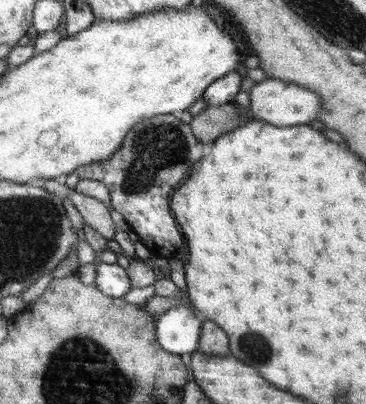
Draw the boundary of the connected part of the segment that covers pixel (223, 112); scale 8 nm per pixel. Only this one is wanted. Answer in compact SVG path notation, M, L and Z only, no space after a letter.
M229 102L221 106L208 106L200 114L193 117L190 121L190 127L193 134L202 143L211 145L222 134L232 131L246 121L241 115L238 115L232 102Z

